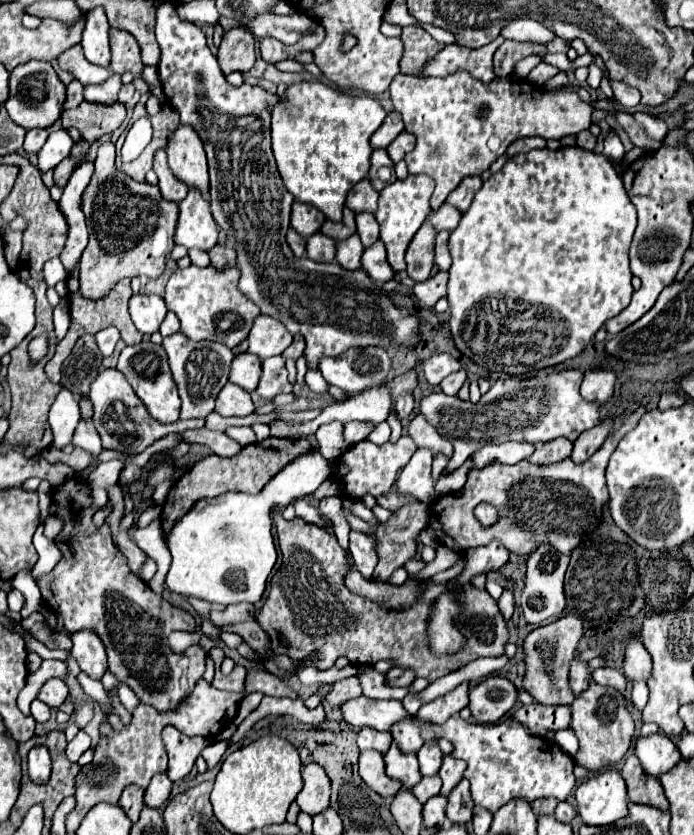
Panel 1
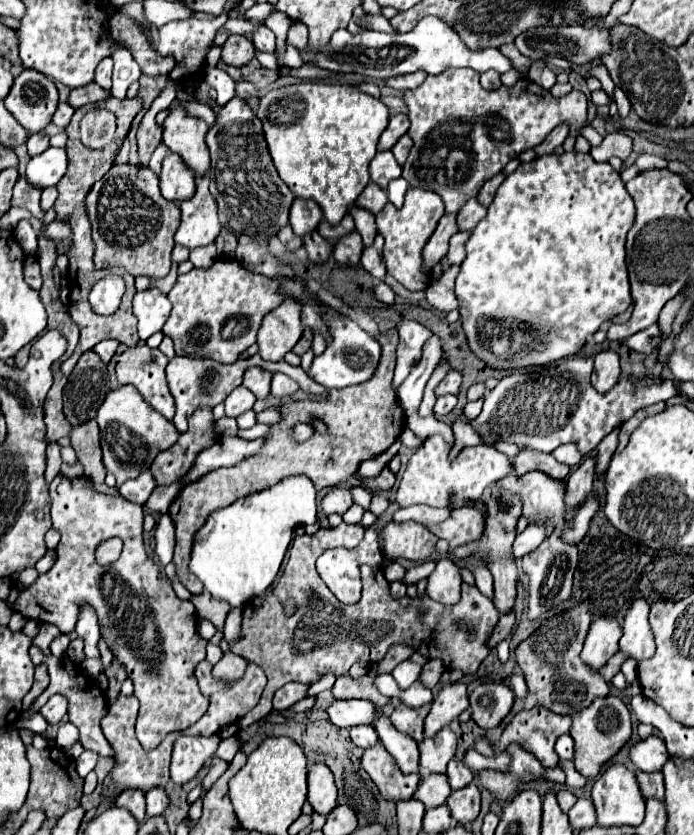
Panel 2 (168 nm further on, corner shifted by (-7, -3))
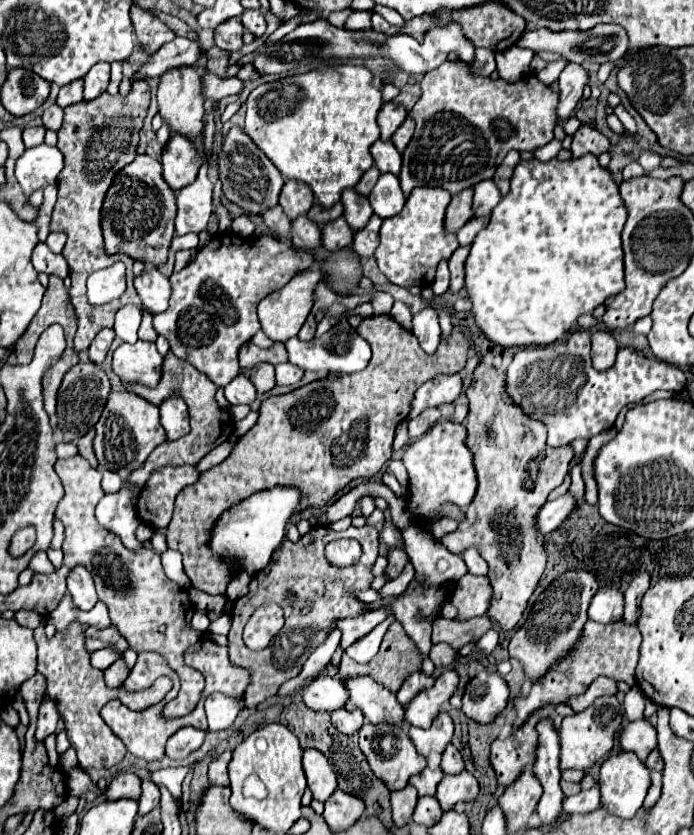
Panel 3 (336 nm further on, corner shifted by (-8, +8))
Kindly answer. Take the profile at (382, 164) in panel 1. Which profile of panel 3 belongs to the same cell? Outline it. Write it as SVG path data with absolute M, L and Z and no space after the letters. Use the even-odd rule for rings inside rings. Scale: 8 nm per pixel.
M377 140L371 146L371 156L375 160L375 166L379 168L381 174L395 174L399 176L401 170L401 154L397 152L397 148L393 146L393 142L385 142L385 140Z

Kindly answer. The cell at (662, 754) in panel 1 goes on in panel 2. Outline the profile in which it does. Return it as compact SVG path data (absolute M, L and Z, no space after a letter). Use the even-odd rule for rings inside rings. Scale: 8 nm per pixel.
M652 735L630 749L630 759L640 771L654 773L662 771L664 763L670 759L670 753L666 751L666 743L662 743L662 737Z

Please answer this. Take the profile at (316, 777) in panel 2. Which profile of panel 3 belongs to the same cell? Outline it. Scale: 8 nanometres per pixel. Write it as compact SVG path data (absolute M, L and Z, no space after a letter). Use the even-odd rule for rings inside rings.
M307 748L303 750L303 770L305 770L307 784L313 792L313 798L325 802L337 788L337 778L327 758L319 750Z

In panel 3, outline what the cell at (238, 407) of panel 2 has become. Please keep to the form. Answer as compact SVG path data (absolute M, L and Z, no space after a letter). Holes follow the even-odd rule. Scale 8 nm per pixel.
M239 374L225 386L225 398L229 404L251 404L257 398L257 392L247 374Z

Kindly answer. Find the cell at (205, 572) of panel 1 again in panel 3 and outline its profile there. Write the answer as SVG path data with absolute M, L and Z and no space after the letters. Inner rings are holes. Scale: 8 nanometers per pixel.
M277 486L249 496L247 500L229 508L219 518L219 522L211 532L211 550L225 560L239 562L243 572L255 574L263 570L271 562L275 548L279 548L279 544L283 542L285 526L291 520L297 504L299 504L299 490L291 486Z

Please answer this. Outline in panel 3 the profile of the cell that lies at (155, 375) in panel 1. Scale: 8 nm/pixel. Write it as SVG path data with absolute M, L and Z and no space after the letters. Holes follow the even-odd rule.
M137 340L135 344L121 344L113 352L113 372L123 382L137 382L143 386L157 386L161 378L163 356L157 352L155 342Z

